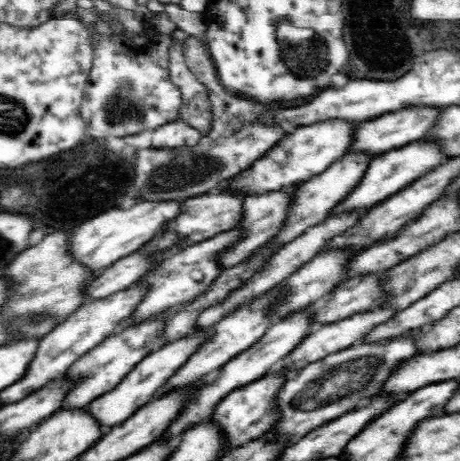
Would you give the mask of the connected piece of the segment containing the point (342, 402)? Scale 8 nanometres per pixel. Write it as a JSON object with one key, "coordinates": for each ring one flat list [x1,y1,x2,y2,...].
{"coordinates":[[413,331,387,340,382,343,361,341,343,351,328,355,325,359,309,363,295,373,292,379,286,380,275,396,275,405,282,416,272,429,276,433,264,433,264,436,290,437,292,443,302,441,302,437,306,437,308,433,355,410,366,402,364,399,378,395,388,379,394,375,394,371,390,369,398,369,404,361,427,353,422,353,417,347]]}

